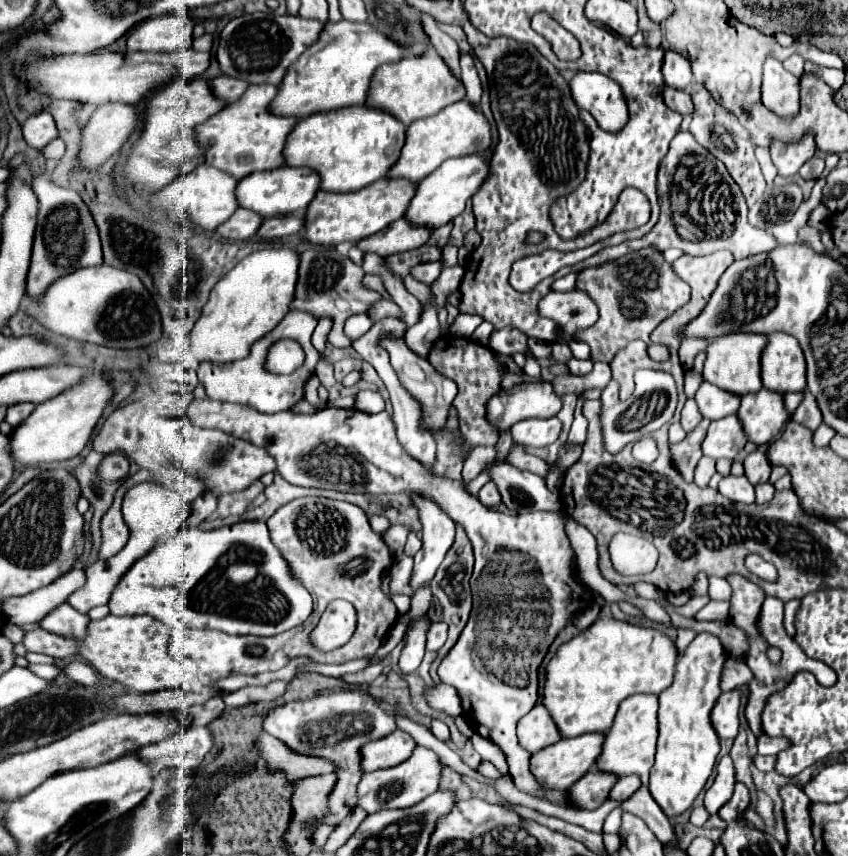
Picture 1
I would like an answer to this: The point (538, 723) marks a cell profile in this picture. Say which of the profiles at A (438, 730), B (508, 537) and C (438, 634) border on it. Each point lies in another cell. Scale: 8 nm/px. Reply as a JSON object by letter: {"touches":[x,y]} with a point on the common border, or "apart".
{"A":"apart","B":{"touches":[516,734]},"C":"apart"}

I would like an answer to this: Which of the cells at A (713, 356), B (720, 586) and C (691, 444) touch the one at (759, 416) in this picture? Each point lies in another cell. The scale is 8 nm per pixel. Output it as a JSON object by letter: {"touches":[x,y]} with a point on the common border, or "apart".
{"A":{"touches":[752,393]},"B":"apart","C":"apart"}

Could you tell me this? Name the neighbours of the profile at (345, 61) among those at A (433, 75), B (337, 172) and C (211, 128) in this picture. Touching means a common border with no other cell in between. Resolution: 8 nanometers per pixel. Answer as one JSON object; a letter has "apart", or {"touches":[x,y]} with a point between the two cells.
{"A":{"touches":[374,72]},"B":{"touches":[331,109]},"C":{"touches":[273,113]}}

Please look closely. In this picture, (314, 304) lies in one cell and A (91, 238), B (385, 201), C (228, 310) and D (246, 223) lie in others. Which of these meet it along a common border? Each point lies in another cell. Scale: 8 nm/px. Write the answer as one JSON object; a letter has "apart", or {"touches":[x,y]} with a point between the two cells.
{"A":"apart","B":{"touches":[324,245]},"C":{"touches":[296,281]},"D":"apart"}

